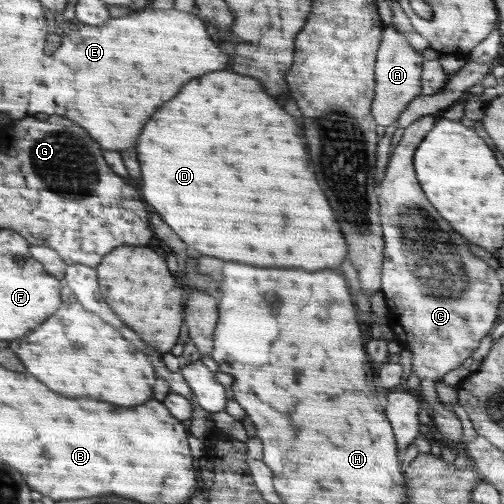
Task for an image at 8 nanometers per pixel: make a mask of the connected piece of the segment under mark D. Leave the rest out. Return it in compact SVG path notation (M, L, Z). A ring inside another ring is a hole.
M232 70L212 72L192 80L192 84L164 104L148 128L144 128L138 144L144 174L142 192L164 220L202 254L226 260L238 258L236 262L264 264L268 268L336 268L346 256L346 242L338 228L340 220L334 220L332 200L326 202L328 192L320 188L320 176L314 178L316 164L312 168L310 162L312 144L306 148L304 138L308 136L304 136L292 122L292 116L264 92L256 78L240 76Z

